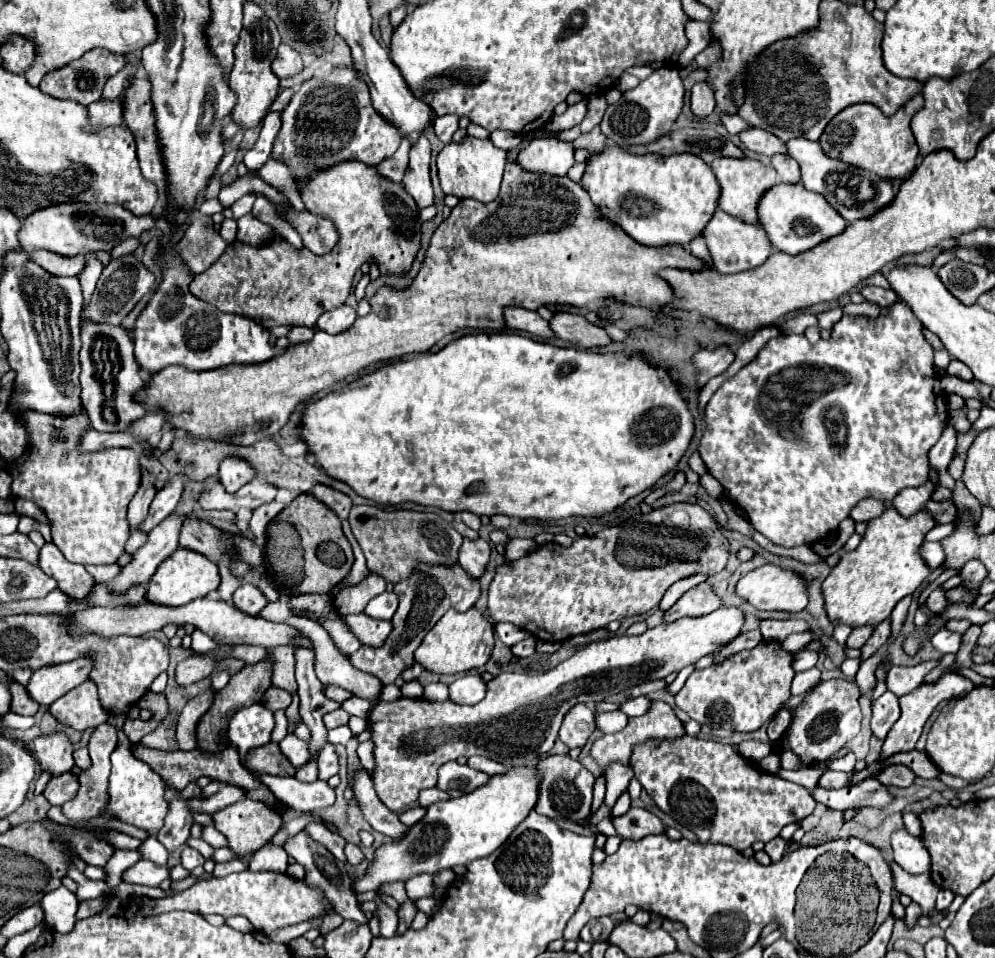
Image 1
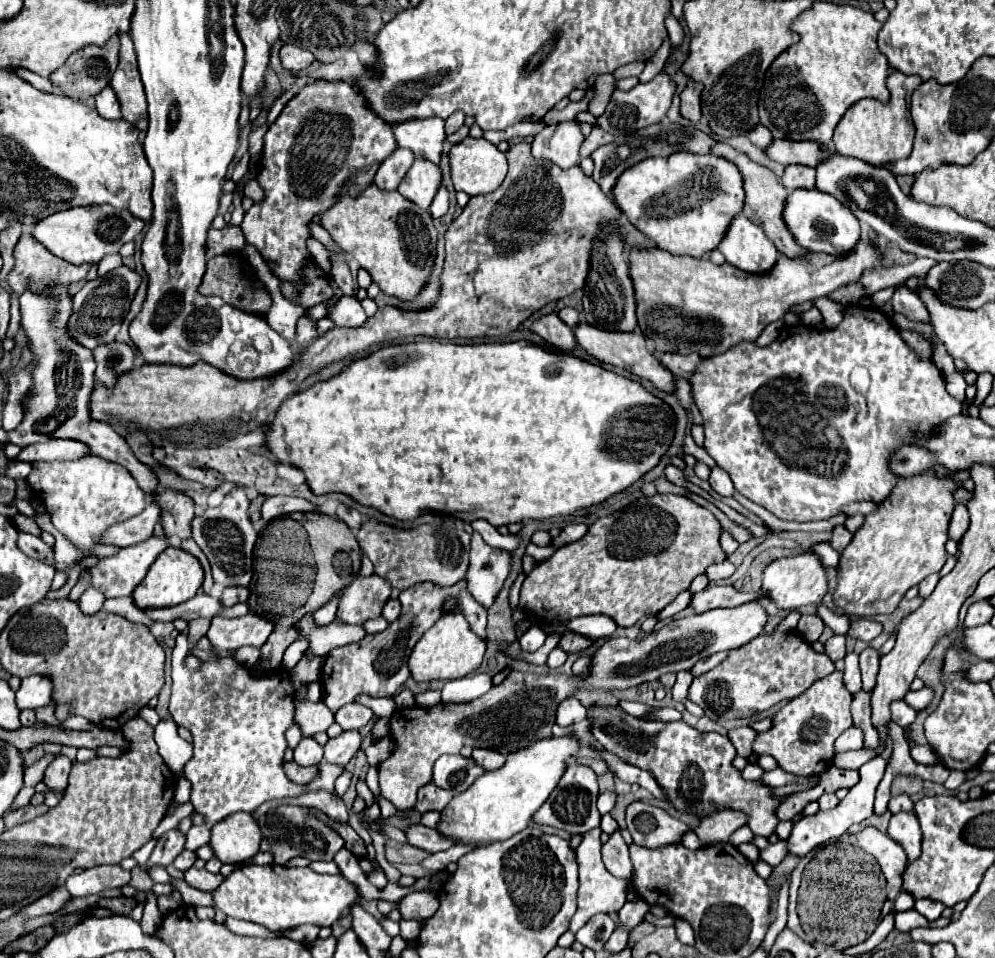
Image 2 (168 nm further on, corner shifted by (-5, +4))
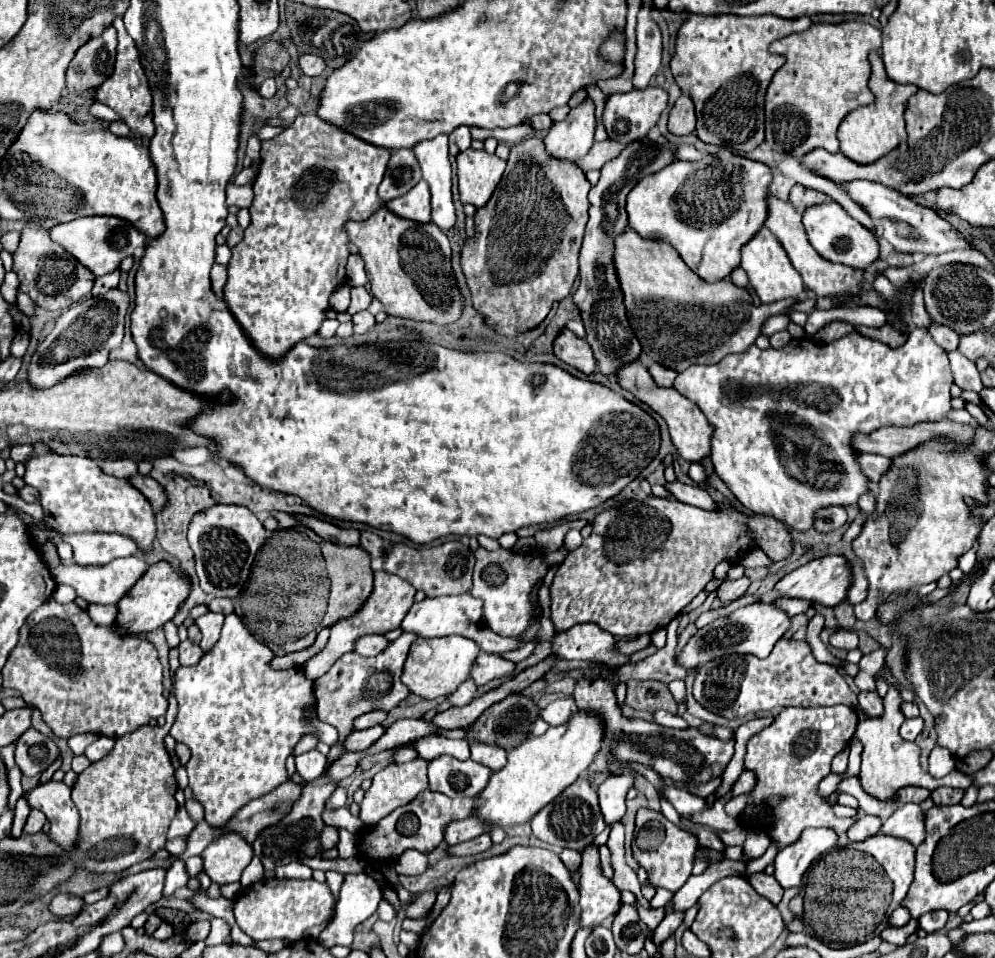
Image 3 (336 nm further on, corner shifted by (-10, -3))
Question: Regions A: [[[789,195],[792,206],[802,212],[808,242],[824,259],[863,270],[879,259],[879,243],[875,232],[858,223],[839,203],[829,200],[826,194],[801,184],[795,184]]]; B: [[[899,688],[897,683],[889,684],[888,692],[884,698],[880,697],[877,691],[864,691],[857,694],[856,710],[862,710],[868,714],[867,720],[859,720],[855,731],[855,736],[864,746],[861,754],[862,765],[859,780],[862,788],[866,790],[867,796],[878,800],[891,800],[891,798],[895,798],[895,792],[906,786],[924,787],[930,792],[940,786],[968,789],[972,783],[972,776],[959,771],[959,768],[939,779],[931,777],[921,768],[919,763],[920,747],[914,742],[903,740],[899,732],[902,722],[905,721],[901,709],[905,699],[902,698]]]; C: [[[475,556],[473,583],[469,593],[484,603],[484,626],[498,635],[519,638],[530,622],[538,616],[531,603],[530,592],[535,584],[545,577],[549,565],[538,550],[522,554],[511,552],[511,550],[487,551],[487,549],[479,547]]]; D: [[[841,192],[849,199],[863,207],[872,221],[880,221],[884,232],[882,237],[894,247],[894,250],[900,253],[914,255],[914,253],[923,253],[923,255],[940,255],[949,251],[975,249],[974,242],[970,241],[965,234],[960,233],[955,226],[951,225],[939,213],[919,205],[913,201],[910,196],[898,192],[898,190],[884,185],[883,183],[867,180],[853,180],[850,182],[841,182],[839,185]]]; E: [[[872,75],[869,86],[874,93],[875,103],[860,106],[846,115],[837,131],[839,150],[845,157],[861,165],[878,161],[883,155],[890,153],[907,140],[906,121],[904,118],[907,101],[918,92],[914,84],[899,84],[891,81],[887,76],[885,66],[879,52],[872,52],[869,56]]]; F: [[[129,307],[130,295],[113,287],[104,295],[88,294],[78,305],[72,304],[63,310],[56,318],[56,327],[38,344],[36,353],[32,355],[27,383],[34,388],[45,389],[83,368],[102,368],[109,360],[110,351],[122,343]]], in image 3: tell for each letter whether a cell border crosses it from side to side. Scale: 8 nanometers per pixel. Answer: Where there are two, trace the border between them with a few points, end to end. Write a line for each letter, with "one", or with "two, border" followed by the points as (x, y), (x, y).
A: two, border (827, 198), (823, 202), (810, 205), (803, 212)
B: two, border (883, 698), (882, 712), (877, 716), (868, 718)
C: one
D: one
E: one
F: one

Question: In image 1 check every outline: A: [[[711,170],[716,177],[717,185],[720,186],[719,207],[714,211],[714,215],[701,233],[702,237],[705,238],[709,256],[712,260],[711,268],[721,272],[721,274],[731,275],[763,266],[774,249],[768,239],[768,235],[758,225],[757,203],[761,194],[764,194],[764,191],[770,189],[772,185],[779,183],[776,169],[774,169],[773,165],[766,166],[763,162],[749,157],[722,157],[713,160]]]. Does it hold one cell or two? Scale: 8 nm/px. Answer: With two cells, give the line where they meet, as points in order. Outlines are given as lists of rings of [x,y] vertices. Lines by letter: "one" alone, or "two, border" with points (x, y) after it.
A: two, border (718, 207), (727, 213), (757, 224)

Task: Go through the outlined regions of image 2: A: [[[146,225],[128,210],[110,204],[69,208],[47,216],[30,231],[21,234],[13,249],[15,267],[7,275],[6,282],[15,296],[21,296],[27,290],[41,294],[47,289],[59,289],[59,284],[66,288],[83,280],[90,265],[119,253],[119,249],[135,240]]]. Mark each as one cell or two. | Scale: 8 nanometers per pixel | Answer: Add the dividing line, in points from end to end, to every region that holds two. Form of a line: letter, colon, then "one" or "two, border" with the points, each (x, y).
A: two, border (30, 230), (31, 234), (54, 255), (74, 264), (89, 265)

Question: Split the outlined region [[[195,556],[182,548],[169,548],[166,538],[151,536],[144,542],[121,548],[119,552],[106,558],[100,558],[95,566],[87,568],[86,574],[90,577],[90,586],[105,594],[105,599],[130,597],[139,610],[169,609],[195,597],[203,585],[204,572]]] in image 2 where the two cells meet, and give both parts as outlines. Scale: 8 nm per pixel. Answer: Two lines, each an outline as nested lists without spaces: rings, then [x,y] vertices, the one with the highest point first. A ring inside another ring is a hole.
[[[151,536],[144,542],[121,548],[119,552],[106,558],[100,558],[95,566],[87,568],[86,574],[90,577],[90,586],[105,594],[105,599],[130,597],[133,590],[142,582],[147,575],[149,567],[155,559],[168,548],[166,538]]]
[[[167,548],[155,559],[149,567],[147,575],[133,590],[130,598],[139,610],[169,609],[195,597],[203,585],[204,572],[195,556],[182,548]]]

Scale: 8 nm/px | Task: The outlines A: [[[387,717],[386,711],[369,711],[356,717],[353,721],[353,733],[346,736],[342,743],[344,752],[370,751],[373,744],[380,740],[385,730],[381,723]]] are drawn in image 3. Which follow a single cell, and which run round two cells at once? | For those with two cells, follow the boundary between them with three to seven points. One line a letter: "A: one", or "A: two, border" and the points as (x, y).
A: two, border (380, 725), (375, 724), (368, 728), (353, 730)

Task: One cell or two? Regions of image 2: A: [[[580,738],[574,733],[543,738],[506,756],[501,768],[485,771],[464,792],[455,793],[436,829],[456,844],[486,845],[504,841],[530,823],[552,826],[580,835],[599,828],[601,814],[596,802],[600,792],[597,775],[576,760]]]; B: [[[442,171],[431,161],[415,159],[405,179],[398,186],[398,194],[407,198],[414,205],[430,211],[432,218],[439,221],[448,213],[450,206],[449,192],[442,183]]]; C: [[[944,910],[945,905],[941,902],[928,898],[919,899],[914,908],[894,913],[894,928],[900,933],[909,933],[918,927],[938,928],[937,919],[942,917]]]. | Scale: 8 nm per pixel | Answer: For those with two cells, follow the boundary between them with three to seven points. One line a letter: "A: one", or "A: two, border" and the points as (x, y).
A: two, border (575, 760), (572, 759), (567, 764), (555, 788), (531, 817), (531, 821)
B: two, border (441, 182), (433, 194), (429, 208)
C: two, border (913, 909), (916, 909), (930, 921), (936, 920)

